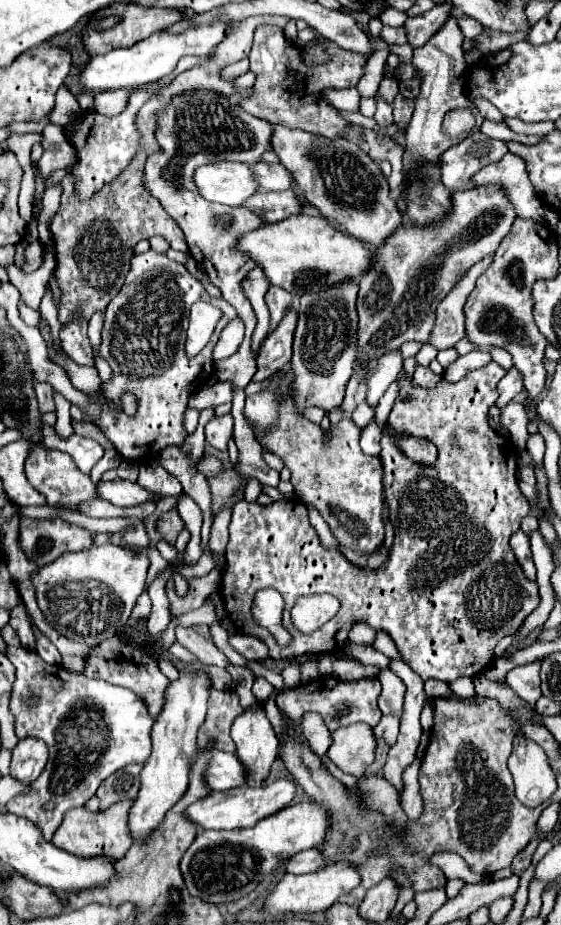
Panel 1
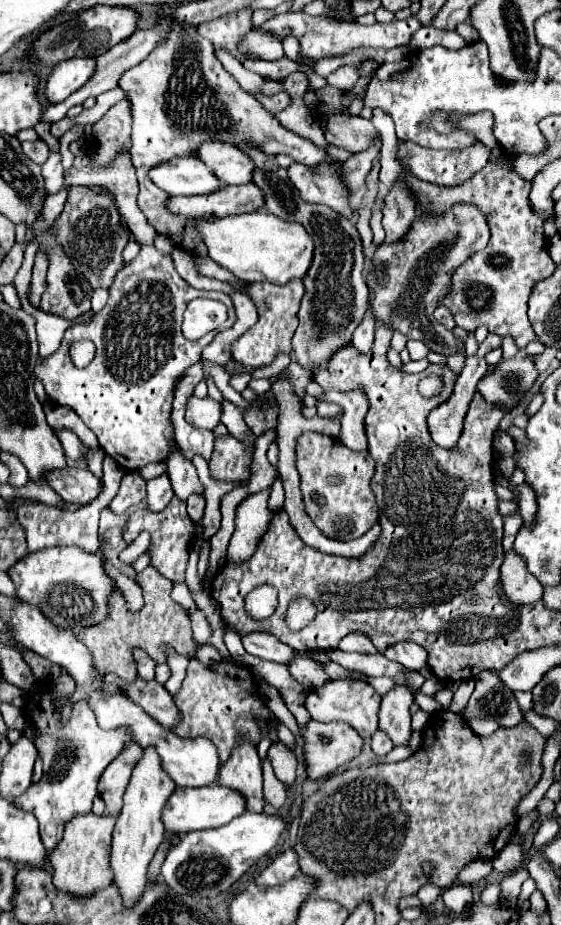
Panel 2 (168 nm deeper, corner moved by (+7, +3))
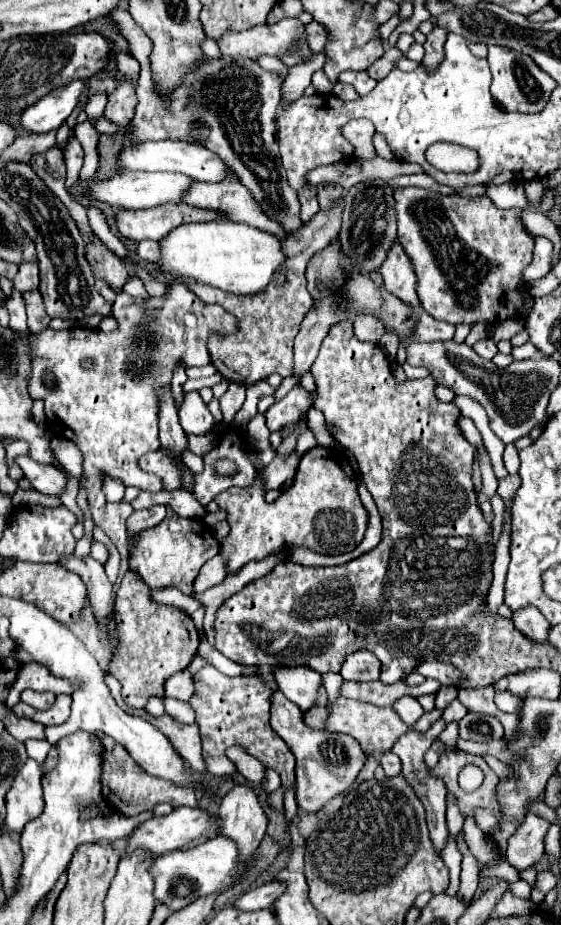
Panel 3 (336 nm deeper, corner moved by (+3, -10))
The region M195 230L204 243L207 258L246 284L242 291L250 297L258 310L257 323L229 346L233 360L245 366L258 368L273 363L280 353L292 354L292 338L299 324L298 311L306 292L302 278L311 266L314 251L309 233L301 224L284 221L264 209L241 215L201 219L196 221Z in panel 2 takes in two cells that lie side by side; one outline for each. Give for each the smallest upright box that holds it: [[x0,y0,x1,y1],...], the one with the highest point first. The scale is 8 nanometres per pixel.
[[196,210,312,285],[229,278,306,368]]

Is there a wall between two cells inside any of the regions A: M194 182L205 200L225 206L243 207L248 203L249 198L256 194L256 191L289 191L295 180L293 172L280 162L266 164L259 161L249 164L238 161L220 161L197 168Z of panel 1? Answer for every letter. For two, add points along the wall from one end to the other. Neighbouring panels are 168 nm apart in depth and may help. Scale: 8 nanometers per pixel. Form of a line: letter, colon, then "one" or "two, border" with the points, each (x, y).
A: two, border (251, 164), (250, 167), (259, 190)

